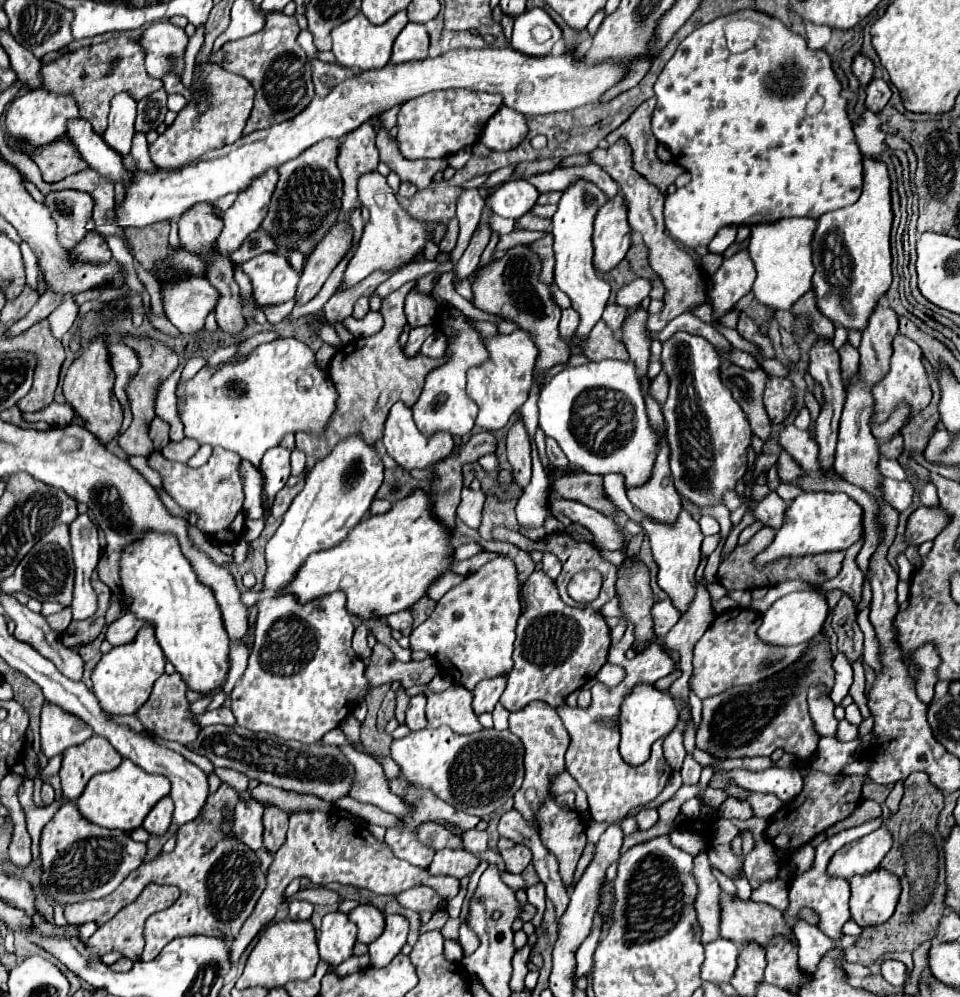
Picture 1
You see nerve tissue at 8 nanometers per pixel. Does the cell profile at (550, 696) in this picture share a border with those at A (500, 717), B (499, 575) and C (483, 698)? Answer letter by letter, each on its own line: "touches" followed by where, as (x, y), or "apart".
A: touches (504, 706)
B: touches (515, 630)
C: touches (504, 687)

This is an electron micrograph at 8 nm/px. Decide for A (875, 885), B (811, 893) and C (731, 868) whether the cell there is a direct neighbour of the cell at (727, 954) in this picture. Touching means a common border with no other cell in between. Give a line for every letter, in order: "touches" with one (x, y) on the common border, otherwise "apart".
A: apart
B: apart
C: apart

